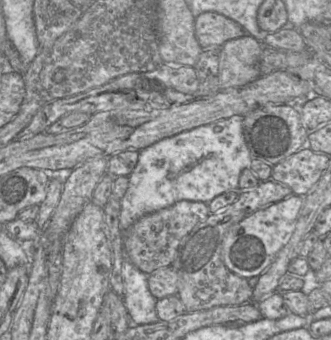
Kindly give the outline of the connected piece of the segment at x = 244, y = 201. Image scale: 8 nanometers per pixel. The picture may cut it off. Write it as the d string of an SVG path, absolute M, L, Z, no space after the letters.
M272 179L260 182L256 187L239 191L238 198L224 210L209 216L185 236L171 267L178 275L177 296L187 313L209 310L222 306L239 306L252 301L253 289L247 279L231 272L221 257L223 239L228 230L254 212L280 202L293 195L292 190Z

